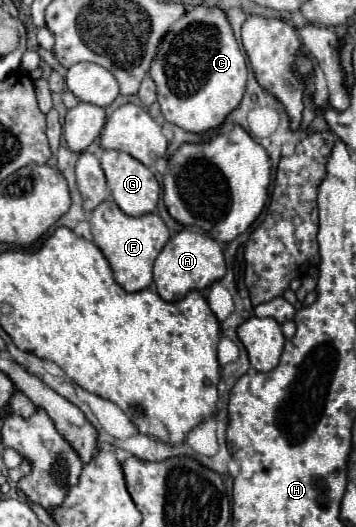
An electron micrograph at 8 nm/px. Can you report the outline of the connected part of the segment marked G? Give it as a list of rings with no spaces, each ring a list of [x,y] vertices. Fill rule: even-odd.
[[[103,151],[101,167],[107,175],[107,185],[111,189],[113,201],[119,205],[123,213],[139,217],[139,215],[153,213],[157,209],[162,190],[155,175],[141,161],[133,159],[129,153],[123,153],[123,151]]]

